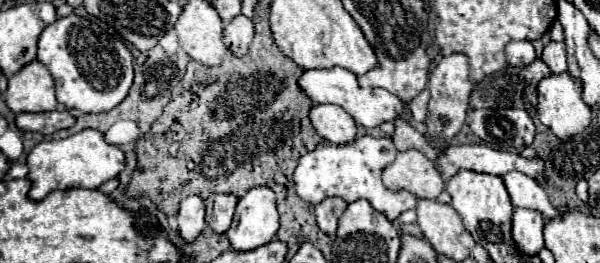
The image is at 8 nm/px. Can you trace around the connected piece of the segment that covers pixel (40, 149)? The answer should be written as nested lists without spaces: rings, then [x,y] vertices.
[[[82,130],[62,140],[44,140],[36,144],[26,158],[30,180],[28,198],[40,202],[54,190],[68,188],[98,188],[102,182],[112,180],[124,168],[124,154],[118,146],[106,144],[104,134],[98,130]]]

